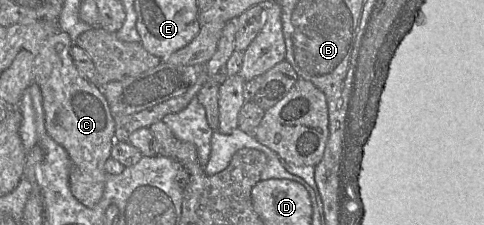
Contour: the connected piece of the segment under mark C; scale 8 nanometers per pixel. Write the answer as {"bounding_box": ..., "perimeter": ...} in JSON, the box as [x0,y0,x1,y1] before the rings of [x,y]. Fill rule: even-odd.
{"bounding_box":[32,30,115,208],"perimeter":[[[62,30],[50,35],[35,57],[32,82],[41,90],[47,134],[68,153],[70,190],[80,203],[93,208],[104,192],[105,162],[111,157],[115,142],[115,124],[101,88],[82,77],[76,69],[70,55],[72,45],[70,36]]]}

